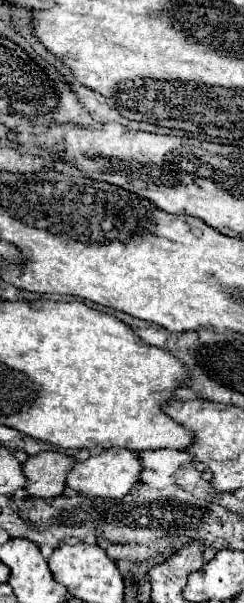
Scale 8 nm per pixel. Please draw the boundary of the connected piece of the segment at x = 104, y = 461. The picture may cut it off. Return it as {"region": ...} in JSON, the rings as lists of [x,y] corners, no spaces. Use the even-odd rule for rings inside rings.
{"region":[[[110,448],[110,450],[102,450],[96,456],[90,456],[86,462],[76,462],[74,468],[68,474],[66,484],[76,490],[82,492],[86,496],[100,496],[100,498],[114,498],[120,500],[124,498],[136,484],[140,484],[140,472],[142,472],[142,464],[140,464],[140,456],[138,452],[132,450],[124,450],[124,448]]]}

